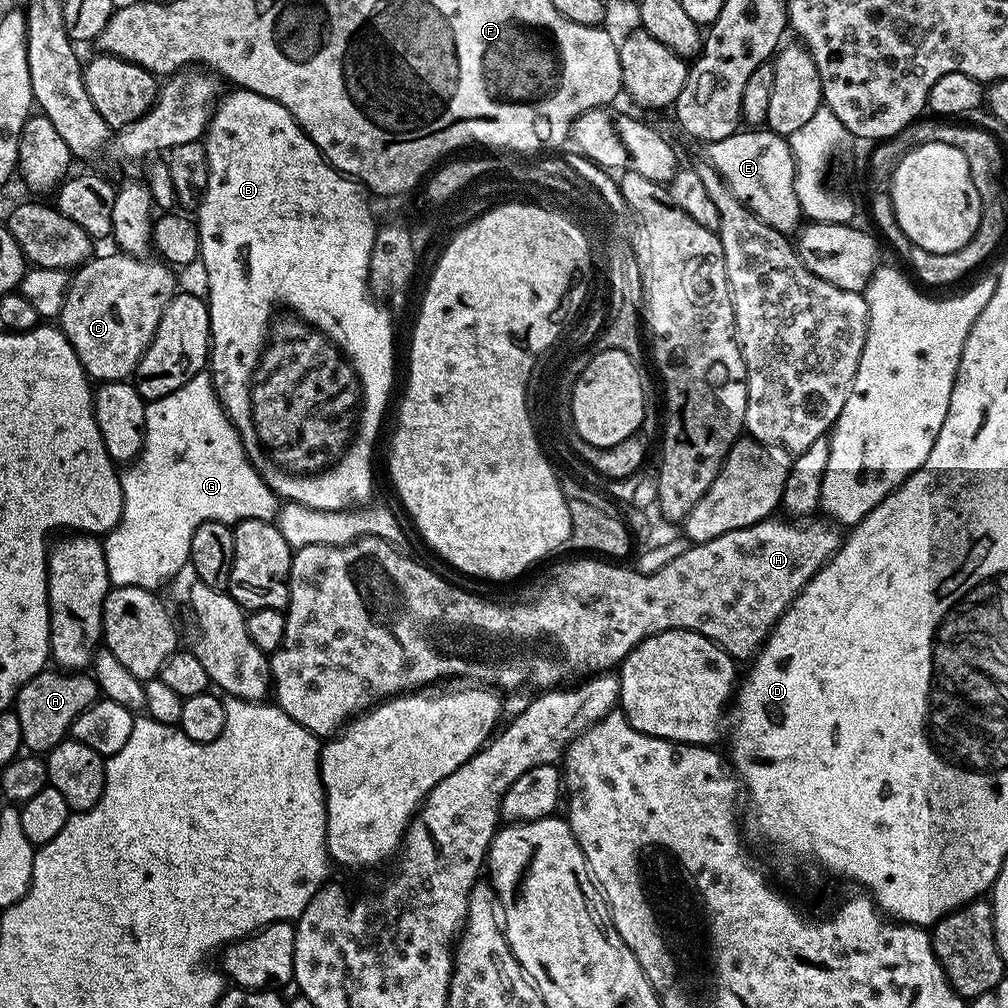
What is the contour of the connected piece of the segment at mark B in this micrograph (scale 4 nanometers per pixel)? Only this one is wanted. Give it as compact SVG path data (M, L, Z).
M232 90L232 93L228 97L226 96L217 103L212 119L208 121L208 131L202 137L206 158L208 159L208 185L204 191L200 207L195 209L194 212L196 229L200 235L199 263L204 264L204 276L208 279L206 303L210 314L210 334L212 335L210 345L212 385L218 394L220 405L224 407L224 413L230 417L232 425L238 430L240 441L244 443L244 449L250 458L250 462L281 501L310 506L314 510L330 510L331 512L342 512L351 509L353 506L367 505L369 503L367 500L372 496L372 455L376 452L376 435L380 432L380 423L384 420L384 411L387 410L388 399L392 396L392 371L396 368L396 348L392 345L392 316L382 305L376 304L377 297L370 291L368 283L370 254L372 253L378 227L377 221L372 221L372 212L368 209L369 193L359 180L353 180L352 177L344 175L325 160L324 155L318 150L318 146L314 146L312 139L306 135L304 129L298 126L298 122L286 110L286 106L278 106L278 102L274 102L270 98L262 98L262 94L254 94L243 90Z

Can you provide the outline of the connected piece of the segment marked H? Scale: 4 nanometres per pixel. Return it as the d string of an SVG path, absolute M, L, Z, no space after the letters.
M769 518L760 520L750 526L742 526L742 530L730 530L722 533L718 538L710 538L710 542L692 544L685 547L678 558L674 558L662 570L654 574L642 574L635 567L619 568L619 563L609 562L604 558L580 558L577 564L572 564L537 600L529 604L495 604L492 600L483 600L464 588L455 588L448 580L443 580L432 568L411 560L404 552L399 552L393 541L383 540L378 534L369 534L355 540L353 544L307 544L295 549L292 554L290 566L290 594L288 606L284 612L286 622L286 634L278 646L278 650L271 653L272 665L271 691L276 692L274 703L281 708L298 726L306 726L321 738L331 738L347 725L348 721L368 711L369 708L401 694L407 694L413 690L424 690L435 680L448 680L451 676L461 676L461 681L475 682L480 686L491 686L496 690L511 690L513 688L531 685L536 690L547 690L557 686L567 685L577 678L587 677L589 674L604 674L615 669L646 638L654 634L662 634L666 630L686 630L702 634L710 642L718 645L723 652L728 653L737 662L748 662L759 652L764 641L772 632L772 627L778 622L778 618L790 605L796 601L798 594L818 574L818 570L830 559L842 543L841 533L835 523L824 518L804 518L799 522L791 519L776 520Z

